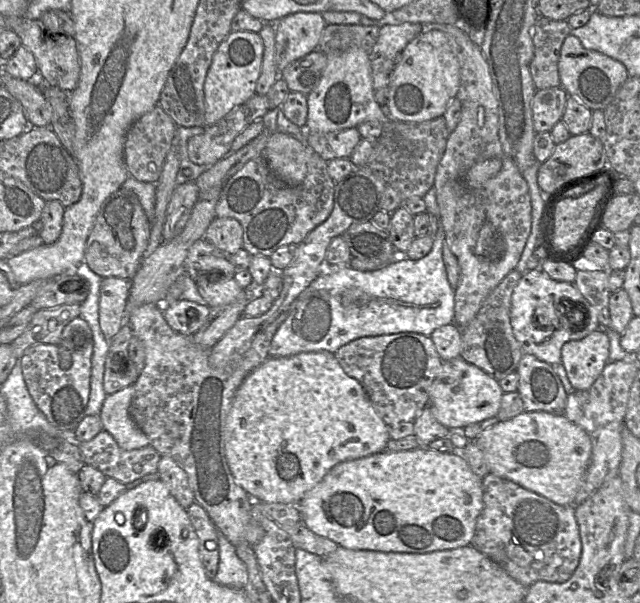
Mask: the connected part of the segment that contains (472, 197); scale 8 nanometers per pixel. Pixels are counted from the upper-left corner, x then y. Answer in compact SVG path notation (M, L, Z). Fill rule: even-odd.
M458 22L431 26L450 36L450 44L460 64L460 86L456 98L461 102L461 118L457 127L450 133L445 152L437 166L434 187L445 240L456 256L461 270L460 282L455 290L455 323L463 328L474 319L485 298L519 262L531 231L532 204L528 183L515 162L507 157L502 149L498 135L498 101L493 92L489 66L480 48L481 35L472 36ZM490 158L502 159L501 170L481 187L469 187L465 179L468 170L476 163Z

